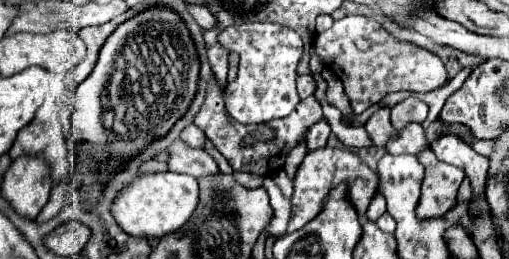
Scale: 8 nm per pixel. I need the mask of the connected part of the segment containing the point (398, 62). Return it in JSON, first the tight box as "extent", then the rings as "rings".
{"extent":[315,16,447,114],"rings":[[[345,16],[317,36],[315,52],[323,64],[343,82],[355,114],[379,104],[391,92],[431,92],[447,84],[447,70],[439,56],[405,40],[397,40],[371,18]]]}

